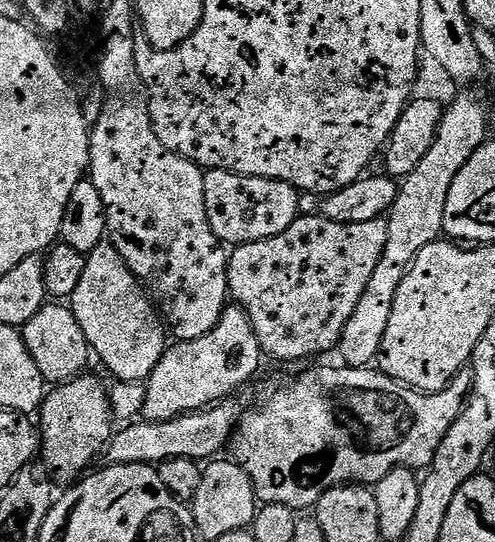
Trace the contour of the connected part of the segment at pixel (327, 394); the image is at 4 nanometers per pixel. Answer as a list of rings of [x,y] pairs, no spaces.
[[[339,366],[340,368],[312,368],[309,372],[301,374],[297,380],[292,380],[289,384],[284,384],[265,404],[260,404],[257,408],[252,408],[243,413],[240,423],[236,426],[236,431],[230,441],[230,452],[234,457],[235,463],[246,470],[246,474],[252,479],[252,484],[256,488],[256,498],[261,505],[281,504],[293,510],[312,510],[319,500],[326,493],[335,488],[340,488],[344,484],[363,484],[365,486],[375,486],[379,480],[386,478],[390,470],[395,468],[411,468],[413,470],[427,469],[432,463],[434,454],[446,438],[450,426],[463,411],[469,393],[472,391],[471,371],[465,370],[453,378],[447,388],[440,392],[427,393],[418,392],[415,388],[409,388],[406,384],[399,384],[398,381],[390,379],[384,372],[372,366]]]

